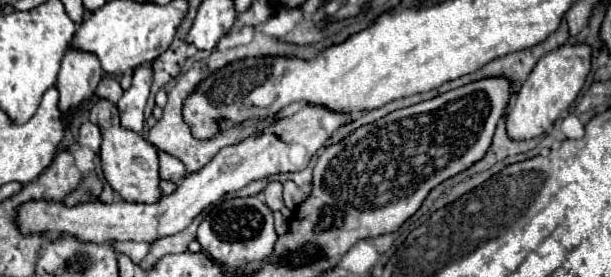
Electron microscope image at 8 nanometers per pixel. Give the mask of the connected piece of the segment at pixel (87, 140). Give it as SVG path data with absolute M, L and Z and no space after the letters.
M85 121L79 129L79 143L83 147L89 147L93 153L99 153L99 147L101 147L101 129L91 123L91 121Z

